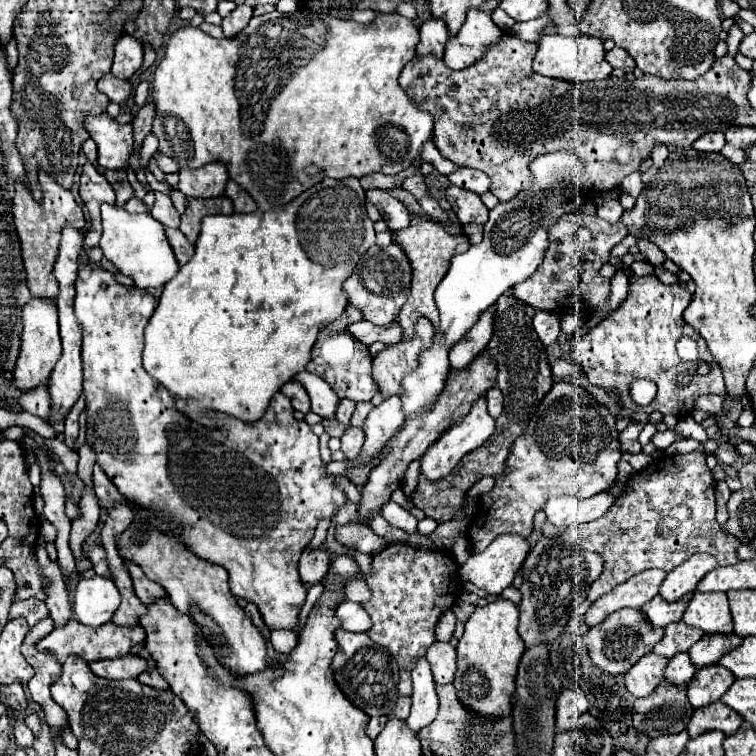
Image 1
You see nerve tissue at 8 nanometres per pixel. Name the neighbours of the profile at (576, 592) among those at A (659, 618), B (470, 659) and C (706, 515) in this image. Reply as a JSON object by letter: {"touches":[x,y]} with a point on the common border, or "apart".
{"A":"apart","B":{"touches":[517,628]},"C":{"touches":[600,572]}}

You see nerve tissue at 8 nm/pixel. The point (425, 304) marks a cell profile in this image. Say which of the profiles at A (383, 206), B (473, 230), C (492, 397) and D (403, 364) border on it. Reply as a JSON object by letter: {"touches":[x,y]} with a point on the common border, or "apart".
{"A":{"touches":[405,227]},"B":{"touches":[467,238]},"C":"apart","D":{"touches":[415,325]}}

